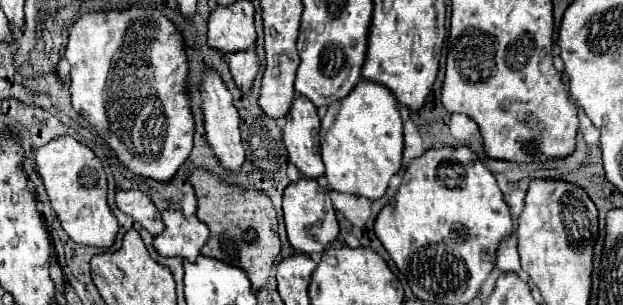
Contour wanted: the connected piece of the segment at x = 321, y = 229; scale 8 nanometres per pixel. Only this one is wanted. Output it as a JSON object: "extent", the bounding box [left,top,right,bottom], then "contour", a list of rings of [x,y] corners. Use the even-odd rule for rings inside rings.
{"extent":[284,178,338,254],"contour":[[[302,178],[300,182],[294,182],[284,190],[284,222],[292,248],[304,254],[324,252],[338,236],[338,220],[332,208],[330,192],[326,188],[320,188],[312,178]]]}

